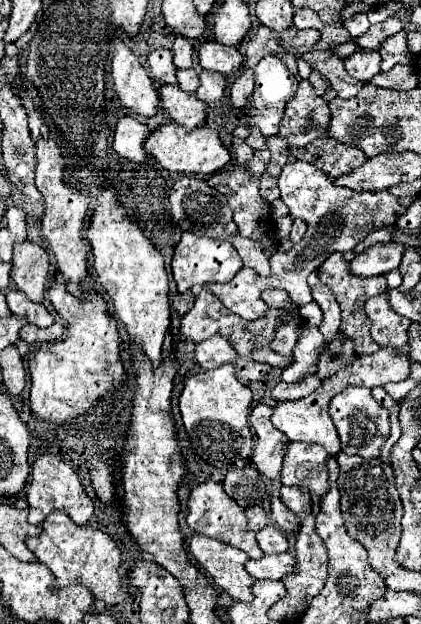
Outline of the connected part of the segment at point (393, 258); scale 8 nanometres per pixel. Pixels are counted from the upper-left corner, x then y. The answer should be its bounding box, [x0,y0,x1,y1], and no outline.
[352,244,404,278]

